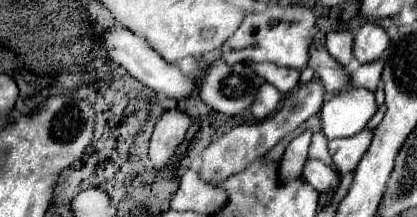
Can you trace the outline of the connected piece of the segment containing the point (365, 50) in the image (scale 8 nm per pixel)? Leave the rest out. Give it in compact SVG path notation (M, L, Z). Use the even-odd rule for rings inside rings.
M363 24L359 26L355 40L353 40L353 56L359 60L359 64L367 64L377 60L383 50L389 46L389 36L381 26L375 24Z

